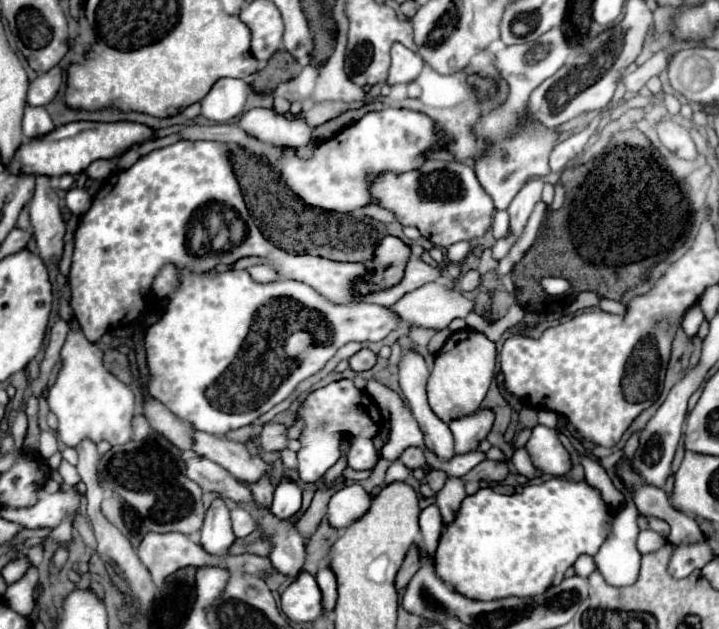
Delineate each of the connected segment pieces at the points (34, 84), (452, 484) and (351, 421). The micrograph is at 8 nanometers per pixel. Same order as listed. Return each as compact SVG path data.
M58 66L38 74L28 86L28 104L46 106L56 96L60 84L62 84L62 70Z
M450 476L446 486L436 494L436 506L440 510L444 526L448 526L456 518L456 512L458 512L464 498L466 498L466 492L464 492L462 480Z
M338 380L310 392L298 406L296 420L304 420L304 428L298 436L302 444L298 450L298 474L302 482L318 482L344 454L344 442L348 442L346 462L352 470L372 470L376 466L376 448L372 440L382 426L380 408L372 396L366 390L358 390L352 380Z

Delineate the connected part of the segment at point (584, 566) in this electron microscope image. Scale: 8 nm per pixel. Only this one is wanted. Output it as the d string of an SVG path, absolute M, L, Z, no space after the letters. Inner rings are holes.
M580 556L580 558L574 562L574 574L576 574L576 576L586 578L586 576L590 576L592 572L594 572L594 560L592 560L592 556Z

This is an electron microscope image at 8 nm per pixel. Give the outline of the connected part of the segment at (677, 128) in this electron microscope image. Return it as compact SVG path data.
M658 122L656 132L658 132L660 142L662 142L670 152L674 152L678 158L694 160L694 158L698 156L696 146L694 146L694 142L692 142L688 130L686 130L682 124L676 124L676 122L670 122L670 124Z

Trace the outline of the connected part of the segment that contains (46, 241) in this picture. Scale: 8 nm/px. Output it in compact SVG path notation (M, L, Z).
M36 176L36 192L30 200L30 220L38 242L38 254L44 262L58 266L64 252L66 224L60 214L58 196L50 186L48 176Z

